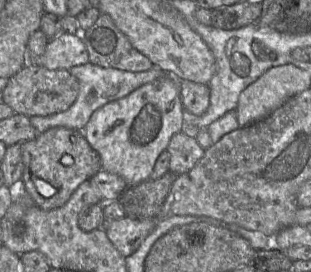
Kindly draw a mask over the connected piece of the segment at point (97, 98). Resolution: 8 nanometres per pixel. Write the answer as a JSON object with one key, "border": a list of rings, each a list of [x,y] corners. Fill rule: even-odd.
{"border":[[[90,62],[84,65],[72,67],[68,71],[79,82],[79,94],[75,102],[63,112],[55,115],[30,117],[30,122],[36,129],[38,134],[56,127],[83,131],[92,114],[97,109],[109,102],[121,99],[129,95],[131,92],[147,83],[154,82],[167,75],[166,72],[155,66],[147,71],[130,72],[115,68],[100,67]]]}

